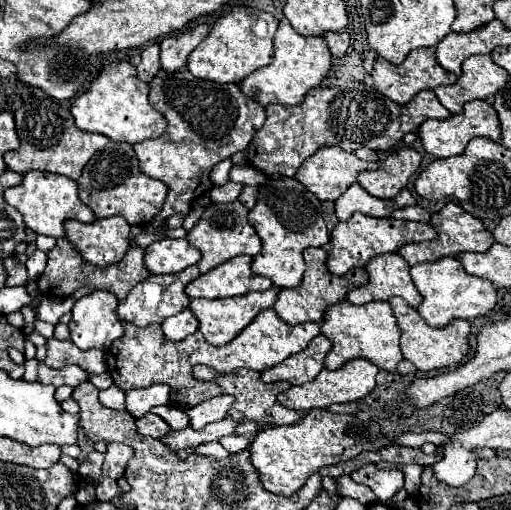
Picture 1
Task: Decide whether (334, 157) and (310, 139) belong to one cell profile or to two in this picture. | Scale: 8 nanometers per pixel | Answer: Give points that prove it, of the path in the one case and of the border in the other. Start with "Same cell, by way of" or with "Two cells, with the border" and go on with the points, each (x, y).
Two cells, with the border (293, 178), (293, 175), (299, 170), (305, 159), (311, 158), (311, 155), (322, 150), (322, 148), (337, 146), (345, 151), (354, 152)

